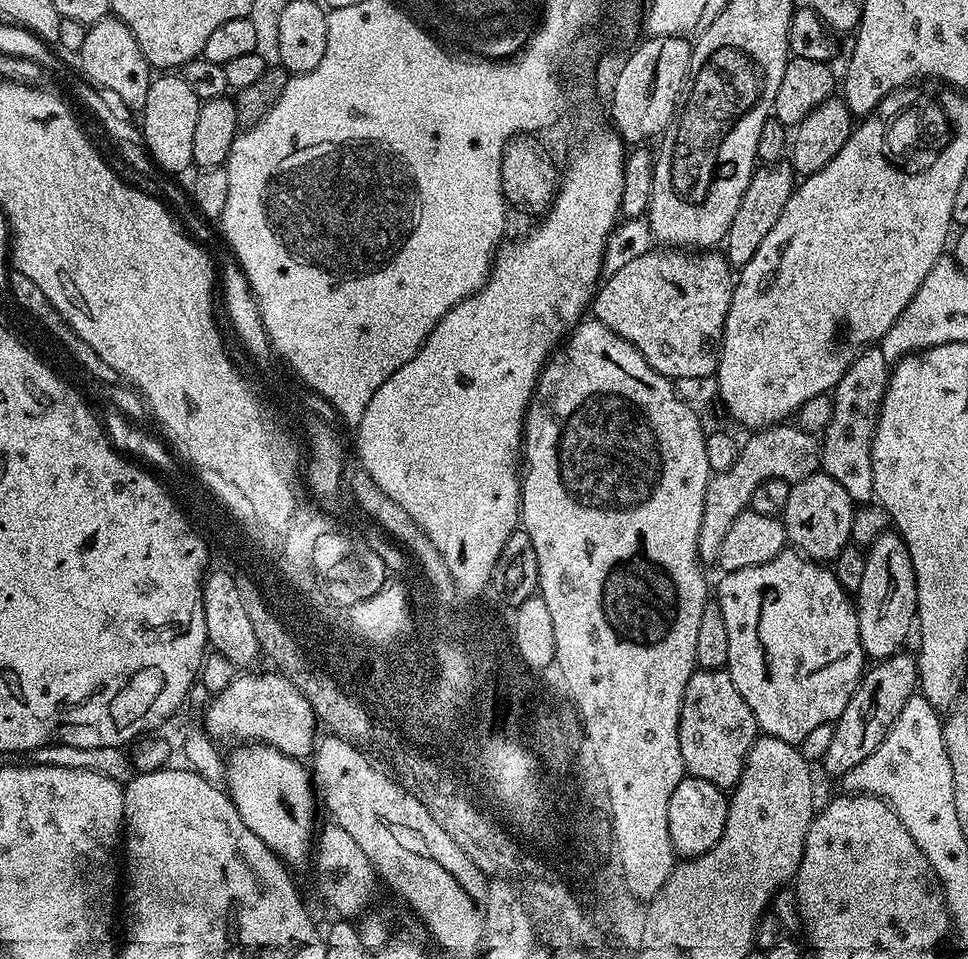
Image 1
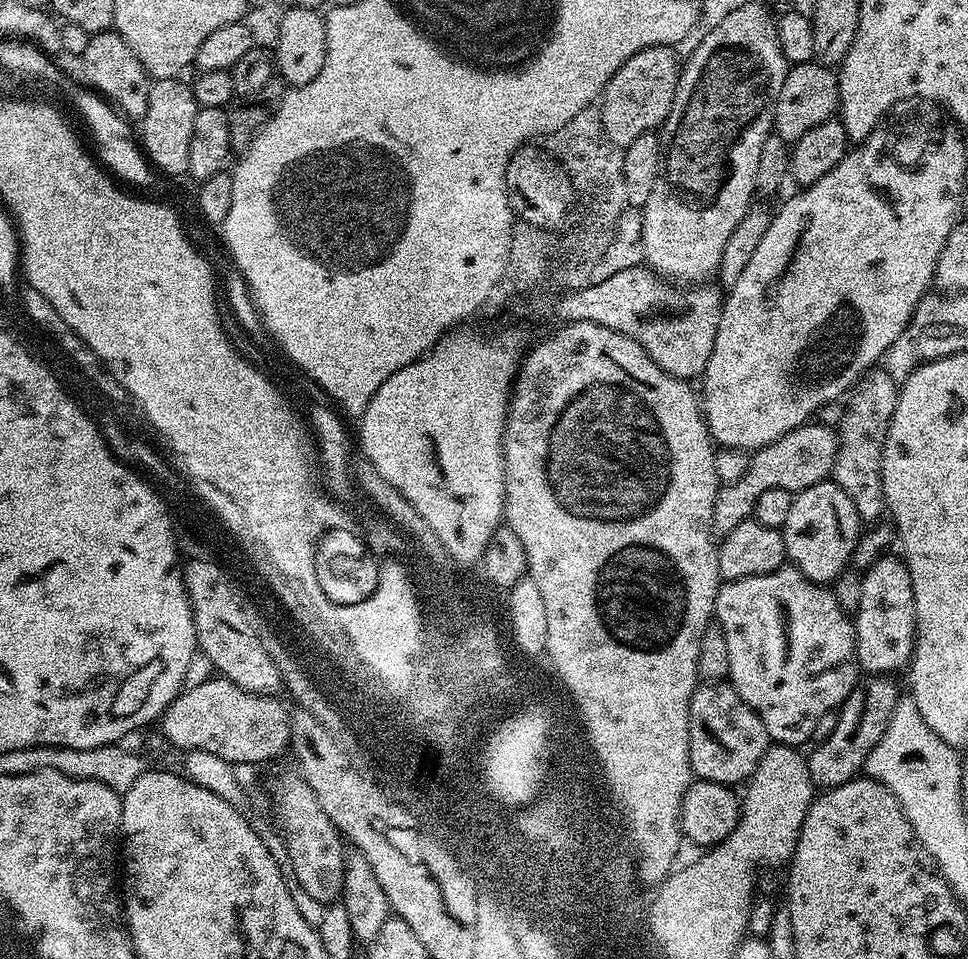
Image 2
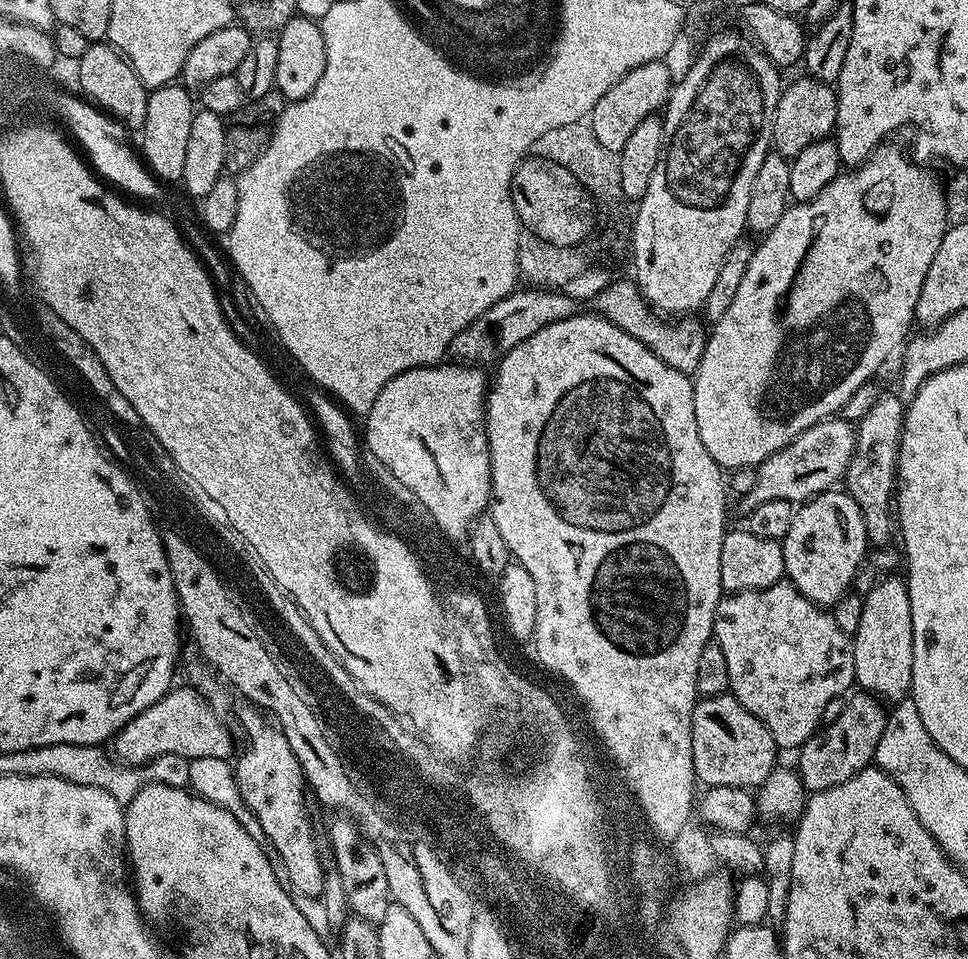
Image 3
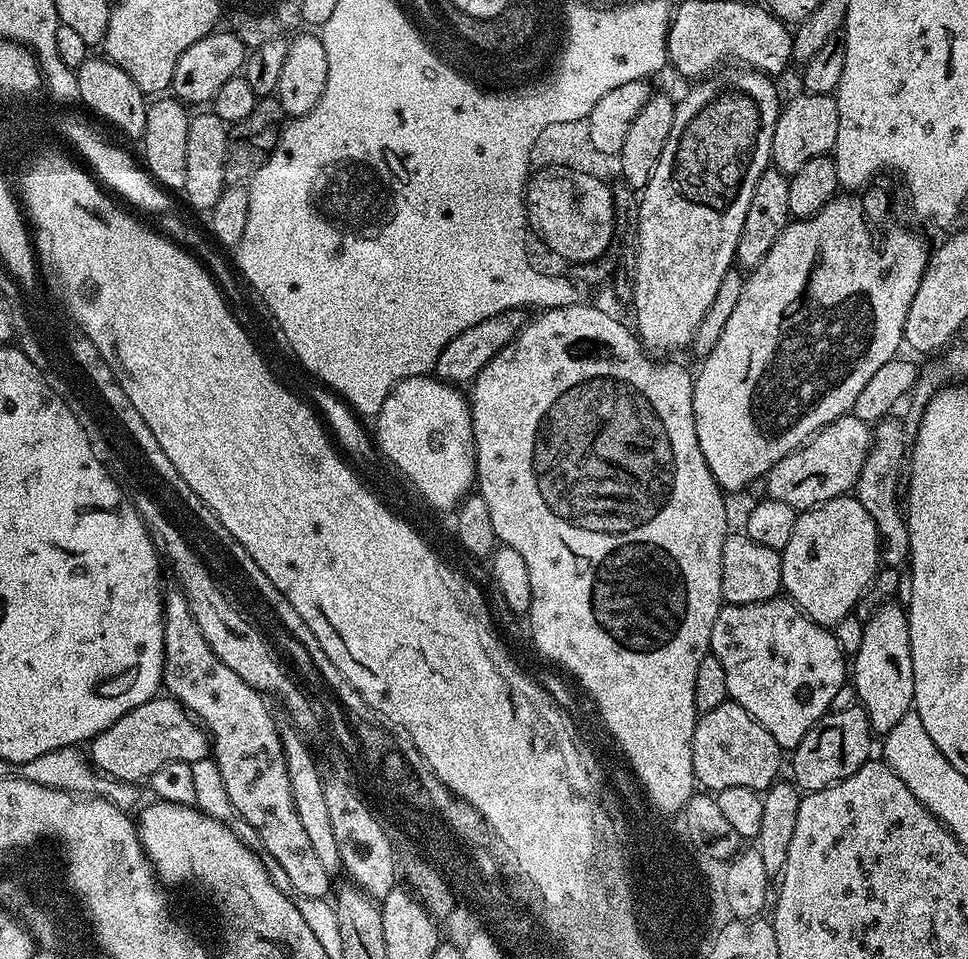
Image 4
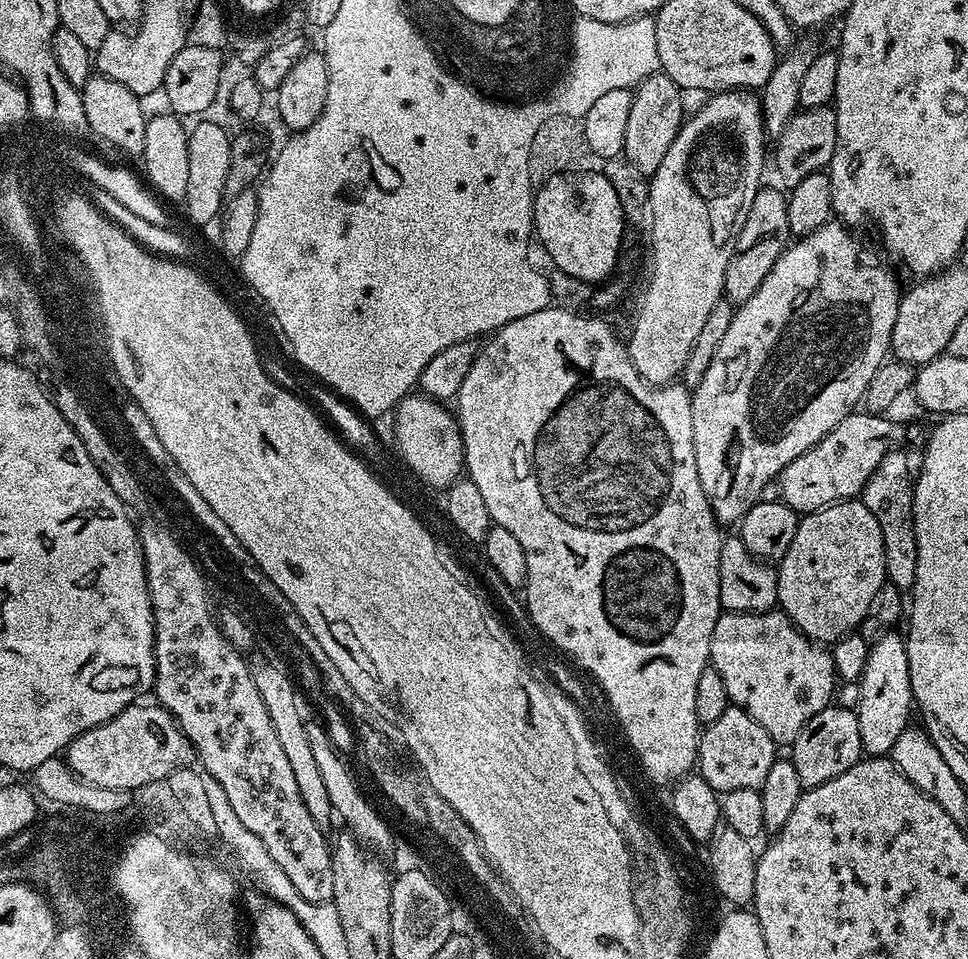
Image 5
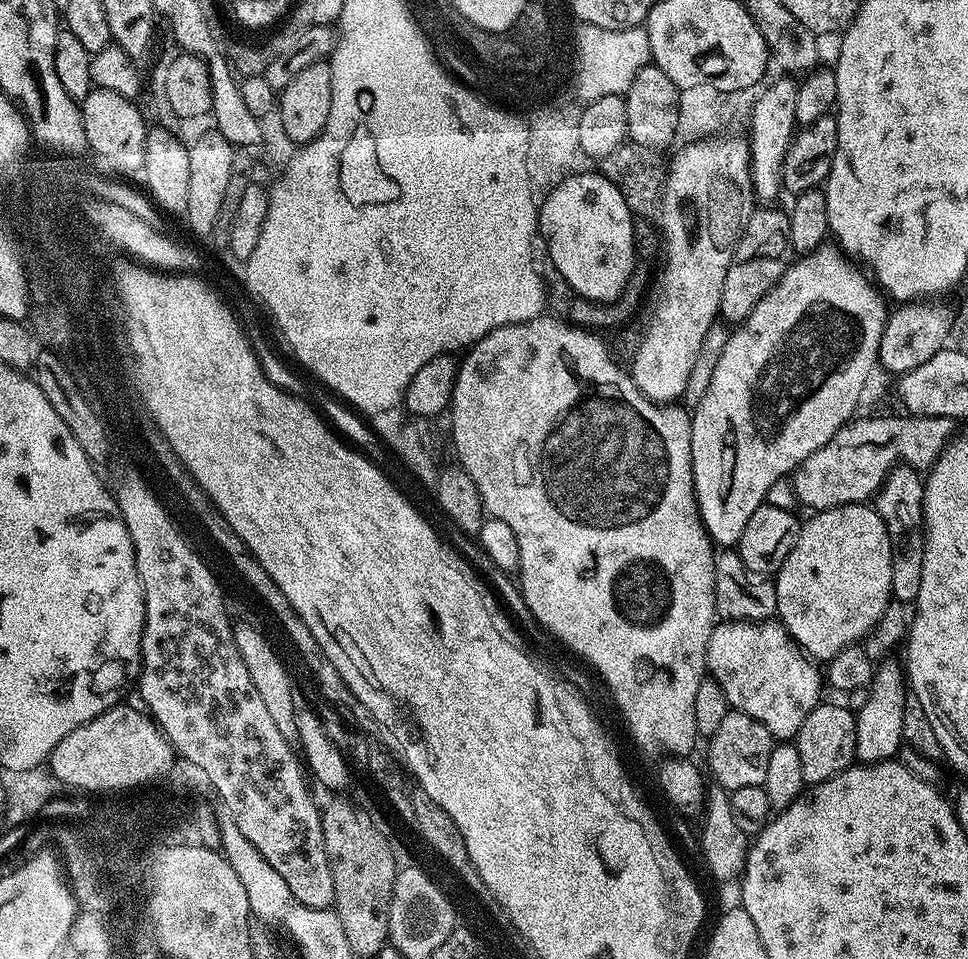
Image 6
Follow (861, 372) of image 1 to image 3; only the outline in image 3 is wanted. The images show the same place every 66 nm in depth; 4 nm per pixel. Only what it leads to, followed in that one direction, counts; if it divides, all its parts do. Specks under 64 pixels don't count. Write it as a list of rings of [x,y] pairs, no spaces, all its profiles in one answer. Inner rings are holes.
[[[899,395],[880,396],[868,408],[856,429],[856,454],[850,458],[848,473],[842,481],[849,496],[858,502],[866,522],[869,545],[884,546],[894,536],[894,493],[896,490],[896,459],[900,435],[904,429],[905,401]]]

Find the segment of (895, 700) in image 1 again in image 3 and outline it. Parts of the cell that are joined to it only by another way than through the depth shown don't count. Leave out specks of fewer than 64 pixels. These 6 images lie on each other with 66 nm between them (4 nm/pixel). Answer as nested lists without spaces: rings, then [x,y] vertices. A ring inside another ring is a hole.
[[[863,690],[857,693],[857,696],[847,697],[844,711],[834,722],[823,725],[797,751],[796,769],[805,791],[821,792],[841,785],[861,769],[869,767],[875,759],[882,730],[888,721],[888,712],[885,705],[872,693]]]

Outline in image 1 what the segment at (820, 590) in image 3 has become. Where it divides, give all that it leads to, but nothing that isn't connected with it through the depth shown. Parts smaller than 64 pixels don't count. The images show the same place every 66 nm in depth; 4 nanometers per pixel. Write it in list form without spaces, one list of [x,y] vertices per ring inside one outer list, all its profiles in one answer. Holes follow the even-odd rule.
[[[823,470],[803,476],[791,485],[790,498],[786,498],[782,513],[787,543],[809,560],[835,561],[836,555],[849,547],[852,539],[850,522],[853,511],[854,505],[846,490],[842,490],[842,486],[838,486],[838,482],[834,482],[834,478],[830,478]]]

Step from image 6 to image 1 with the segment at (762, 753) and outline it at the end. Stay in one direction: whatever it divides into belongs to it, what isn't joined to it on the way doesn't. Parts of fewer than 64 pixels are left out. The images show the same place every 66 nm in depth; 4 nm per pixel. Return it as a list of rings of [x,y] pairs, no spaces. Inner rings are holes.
[[[700,668],[692,673],[686,682],[678,722],[678,742],[687,775],[697,776],[725,790],[735,788],[757,735],[754,714],[724,668]]]

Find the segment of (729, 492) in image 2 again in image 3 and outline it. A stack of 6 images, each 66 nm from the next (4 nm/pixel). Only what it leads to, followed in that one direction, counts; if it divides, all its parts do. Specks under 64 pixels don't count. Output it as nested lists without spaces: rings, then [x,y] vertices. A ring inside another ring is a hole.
[[[840,419],[819,420],[798,434],[798,438],[791,440],[785,448],[763,460],[756,468],[753,489],[739,501],[741,513],[750,513],[762,502],[771,500],[788,500],[796,506],[805,500],[812,500],[818,494],[833,491],[848,473],[850,458],[856,454],[856,429],[853,421]]]

